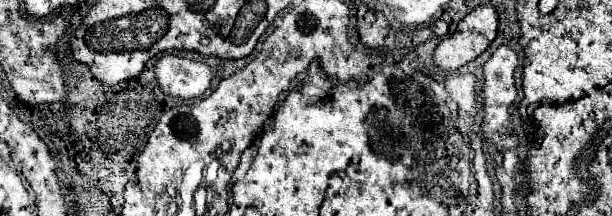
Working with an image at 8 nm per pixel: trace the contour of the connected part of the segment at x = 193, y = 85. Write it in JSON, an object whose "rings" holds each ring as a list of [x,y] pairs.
{"rings":[[[166,52],[158,60],[158,82],[166,94],[184,100],[202,96],[212,82],[212,68],[200,60]]]}

